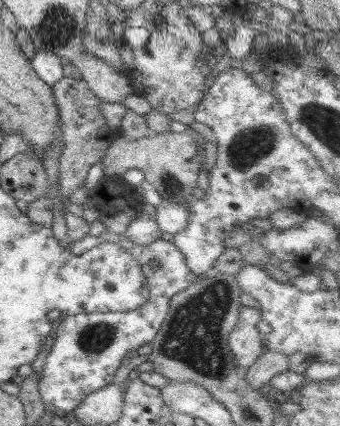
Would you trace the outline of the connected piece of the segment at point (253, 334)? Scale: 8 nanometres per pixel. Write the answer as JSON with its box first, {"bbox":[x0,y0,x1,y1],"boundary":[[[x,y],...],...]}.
{"bbox":[229,305,266,368],"boundary":[[[241,305],[238,322],[229,335],[230,349],[240,368],[252,366],[266,350],[264,336],[256,328],[260,320],[261,312],[257,307]]]}

